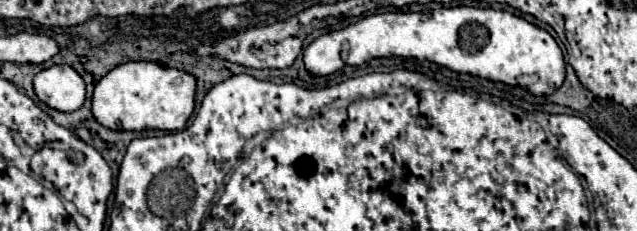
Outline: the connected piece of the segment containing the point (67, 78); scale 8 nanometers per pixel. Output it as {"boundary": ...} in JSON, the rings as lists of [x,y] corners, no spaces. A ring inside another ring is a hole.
{"boundary":[[[50,66],[36,74],[34,90],[42,102],[60,112],[74,112],[84,104],[86,84],[72,66]]]}

